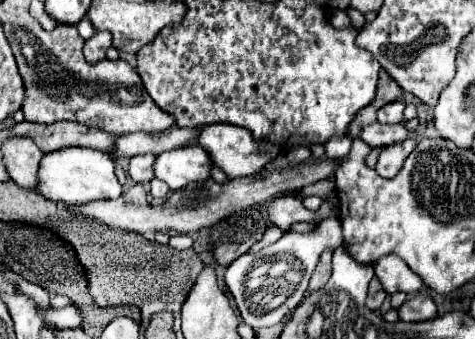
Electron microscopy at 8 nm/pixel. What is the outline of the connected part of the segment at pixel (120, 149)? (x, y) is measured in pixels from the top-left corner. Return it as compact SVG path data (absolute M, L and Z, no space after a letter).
M170 128L162 132L136 132L122 134L114 142L114 150L110 152L114 158L132 158L136 154L162 154L166 150L174 150L194 142L200 128Z

